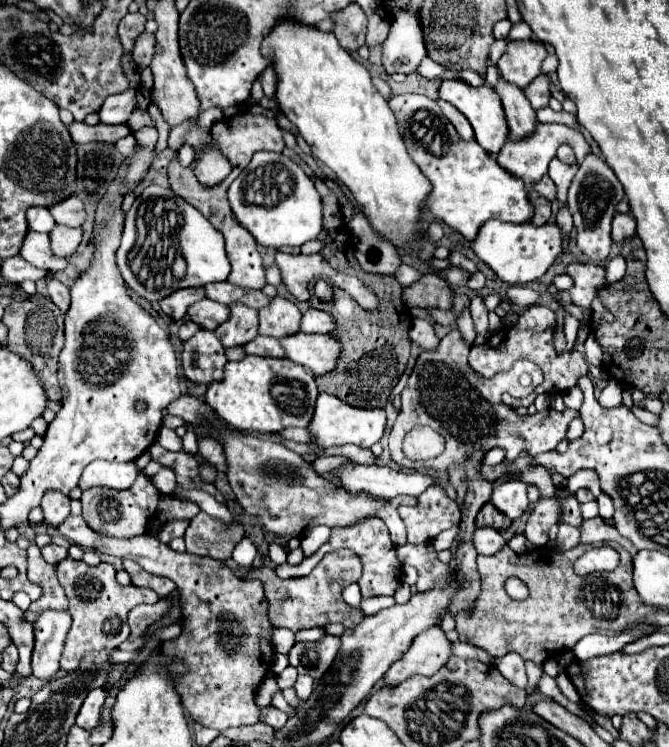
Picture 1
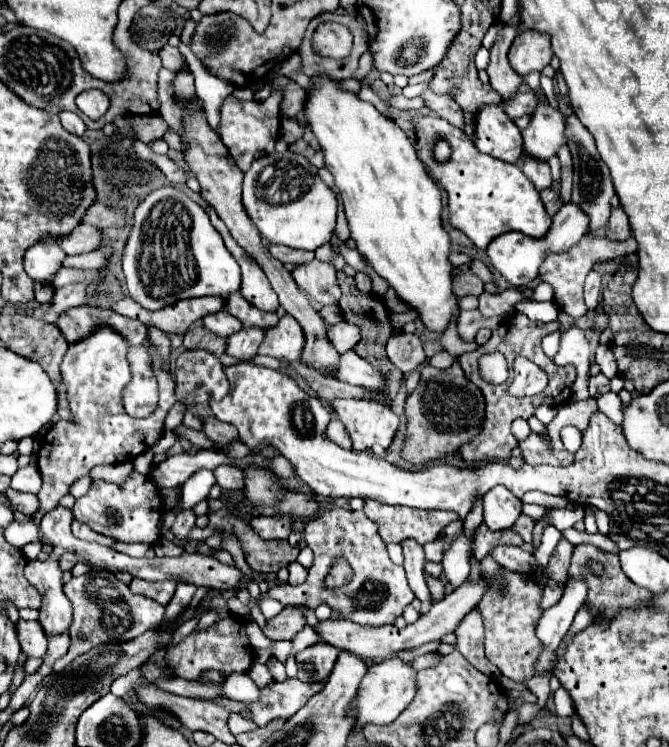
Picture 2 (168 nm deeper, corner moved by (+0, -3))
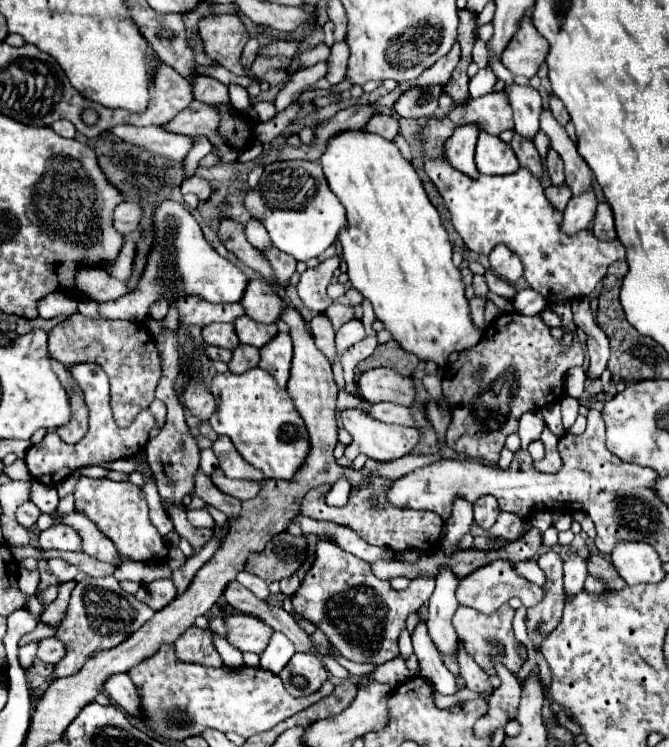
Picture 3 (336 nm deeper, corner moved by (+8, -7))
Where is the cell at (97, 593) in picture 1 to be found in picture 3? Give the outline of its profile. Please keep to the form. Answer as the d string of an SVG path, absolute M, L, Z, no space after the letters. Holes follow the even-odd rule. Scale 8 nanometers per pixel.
M114 576L80 580L72 590L68 610L56 630L56 638L64 642L66 654L60 660L60 664L54 666L54 676L62 678L78 672L84 660L92 652L118 646L128 636L132 636L140 626L144 626L152 616L154 616L154 610L148 608L144 602L138 602L134 594L124 592Z

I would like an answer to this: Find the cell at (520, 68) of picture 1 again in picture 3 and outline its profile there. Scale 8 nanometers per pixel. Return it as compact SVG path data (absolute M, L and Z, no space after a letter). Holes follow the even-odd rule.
M528 16L522 18L520 30L510 40L502 54L502 64L516 76L532 78L548 54L548 42L540 38L540 32L532 26Z

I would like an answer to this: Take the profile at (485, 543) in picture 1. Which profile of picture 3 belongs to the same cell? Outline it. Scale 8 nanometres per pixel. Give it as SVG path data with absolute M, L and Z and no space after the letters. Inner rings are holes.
M528 560L528 562L516 562L516 564L512 564L512 566L514 566L514 570L516 570L522 578L526 578L526 580L538 584L538 586L542 586L542 584L546 582L544 572L538 568L538 564L536 564L534 560Z

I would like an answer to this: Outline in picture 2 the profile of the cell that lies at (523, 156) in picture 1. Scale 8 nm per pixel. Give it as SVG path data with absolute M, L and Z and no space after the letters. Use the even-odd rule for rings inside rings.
M542 90L534 92L538 106L532 112L532 120L526 130L522 130L524 136L524 154L532 154L534 158L548 160L558 152L558 148L564 142L564 114L556 110Z

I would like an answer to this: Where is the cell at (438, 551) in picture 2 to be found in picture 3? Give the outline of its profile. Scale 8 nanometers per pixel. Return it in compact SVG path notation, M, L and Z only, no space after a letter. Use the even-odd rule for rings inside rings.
M318 538L314 564L306 572L302 586L292 594L292 606L320 628L344 658L384 664L398 656L396 642L398 634L406 628L406 616L416 612L432 596L434 588L435 579L420 574L406 590L396 590L390 580L376 578L368 562L340 550L330 538Z

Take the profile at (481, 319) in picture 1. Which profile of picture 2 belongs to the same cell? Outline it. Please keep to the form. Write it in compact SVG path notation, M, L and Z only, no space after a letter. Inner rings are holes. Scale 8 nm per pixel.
M508 288L504 290L502 294L490 294L490 292L482 292L478 296L480 300L480 314L484 316L508 316L510 312L514 312L514 304L520 302L522 294L520 290L514 290L514 288Z

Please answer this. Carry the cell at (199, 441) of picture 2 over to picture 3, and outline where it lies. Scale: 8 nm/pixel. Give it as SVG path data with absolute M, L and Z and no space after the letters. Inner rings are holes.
M210 448L202 450L202 452L200 452L200 470L210 476L216 468L218 468L218 458L214 456L214 452L212 452Z

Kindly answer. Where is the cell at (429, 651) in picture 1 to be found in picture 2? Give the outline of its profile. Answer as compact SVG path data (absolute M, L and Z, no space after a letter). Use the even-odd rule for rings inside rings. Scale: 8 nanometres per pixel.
M396 656L392 660L374 664L362 678L360 690L358 690L356 698L352 700L352 710L356 712L354 728L362 730L366 724L386 726L386 724L394 722L400 716L400 712L412 702L414 694L416 694L416 670L412 670L410 664L400 662Z

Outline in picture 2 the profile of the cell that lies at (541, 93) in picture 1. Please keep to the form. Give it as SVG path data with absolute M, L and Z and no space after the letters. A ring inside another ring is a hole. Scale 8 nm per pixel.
M522 84L516 90L516 94L512 98L508 98L500 106L502 106L502 110L506 112L506 116L510 120L516 120L516 118L520 118L524 114L532 114L532 110L536 110L536 96L534 96L534 92L526 84Z

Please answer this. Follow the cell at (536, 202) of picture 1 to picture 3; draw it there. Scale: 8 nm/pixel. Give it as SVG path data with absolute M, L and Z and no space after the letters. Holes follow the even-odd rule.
M550 186L550 188L546 188L544 194L550 200L550 204L554 206L554 210L558 210L558 212L564 212L568 200L572 198L572 192L568 190L568 186Z

